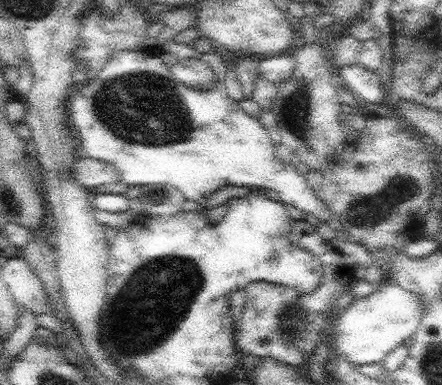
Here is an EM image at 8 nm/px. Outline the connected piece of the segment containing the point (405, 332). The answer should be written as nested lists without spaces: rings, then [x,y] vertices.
[[[385,279],[375,292],[361,298],[355,298],[345,310],[339,311],[339,315],[332,327],[332,347],[336,348],[337,355],[346,357],[352,364],[361,367],[364,364],[376,364],[385,360],[397,346],[407,344],[412,340],[416,329],[425,315],[425,304],[420,295],[402,288],[396,281]]]

